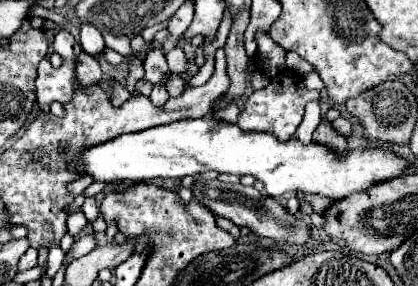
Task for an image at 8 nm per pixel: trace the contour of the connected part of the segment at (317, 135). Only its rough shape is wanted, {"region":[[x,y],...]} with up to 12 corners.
{"region":[[322,120],[314,132],[314,142],[344,154],[346,138]]}

